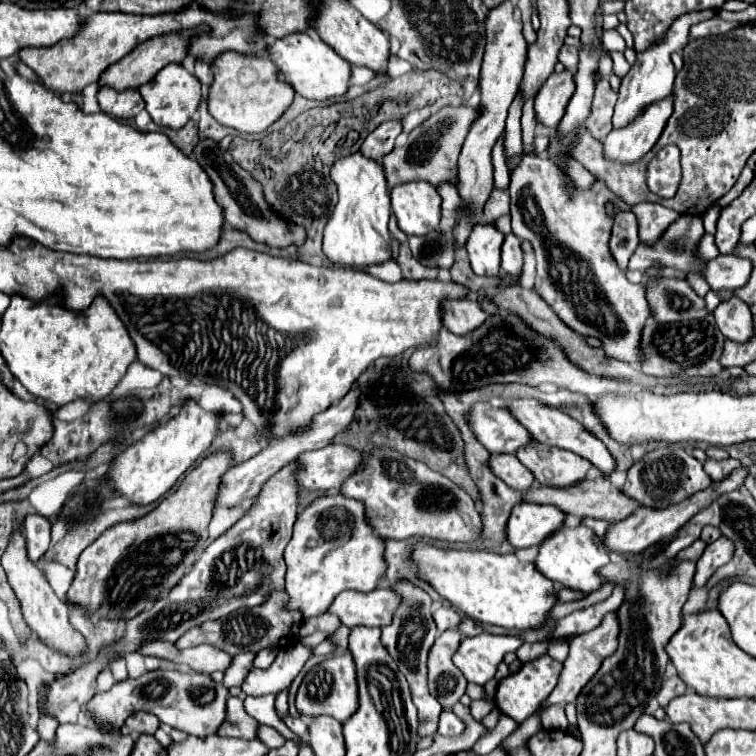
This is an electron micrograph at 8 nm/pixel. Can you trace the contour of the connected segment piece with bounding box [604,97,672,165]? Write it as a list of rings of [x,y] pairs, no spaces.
[[[672,97],[646,107],[644,115],[624,129],[614,129],[604,141],[604,157],[614,163],[640,161],[658,141],[662,129],[672,115]]]

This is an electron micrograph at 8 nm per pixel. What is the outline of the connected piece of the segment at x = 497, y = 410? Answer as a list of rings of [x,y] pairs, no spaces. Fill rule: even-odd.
[[[478,403],[470,411],[470,429],[478,437],[478,441],[492,453],[516,453],[520,447],[526,447],[532,441],[532,435],[528,435],[528,429],[520,425],[520,421],[502,407],[492,407],[490,403]]]

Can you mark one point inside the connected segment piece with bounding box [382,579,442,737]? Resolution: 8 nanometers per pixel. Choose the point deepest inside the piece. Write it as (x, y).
(412, 631)

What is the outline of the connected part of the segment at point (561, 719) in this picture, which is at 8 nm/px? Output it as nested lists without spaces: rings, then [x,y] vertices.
[[[562,705],[544,707],[544,711],[540,711],[540,719],[542,719],[542,727],[548,731],[554,731],[554,729],[566,731],[568,729],[568,721],[566,721]]]

